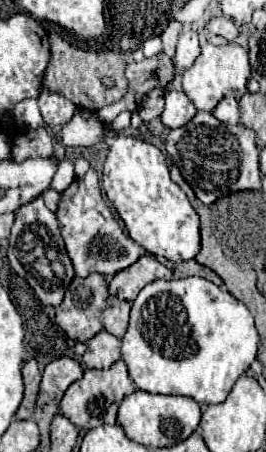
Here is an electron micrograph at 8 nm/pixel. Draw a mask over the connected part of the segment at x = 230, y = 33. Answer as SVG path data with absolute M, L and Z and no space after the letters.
M213 18L213 20L207 24L207 28L209 28L213 34L223 36L227 42L235 42L235 38L239 36L239 28L237 28L235 22L229 20L229 18Z

